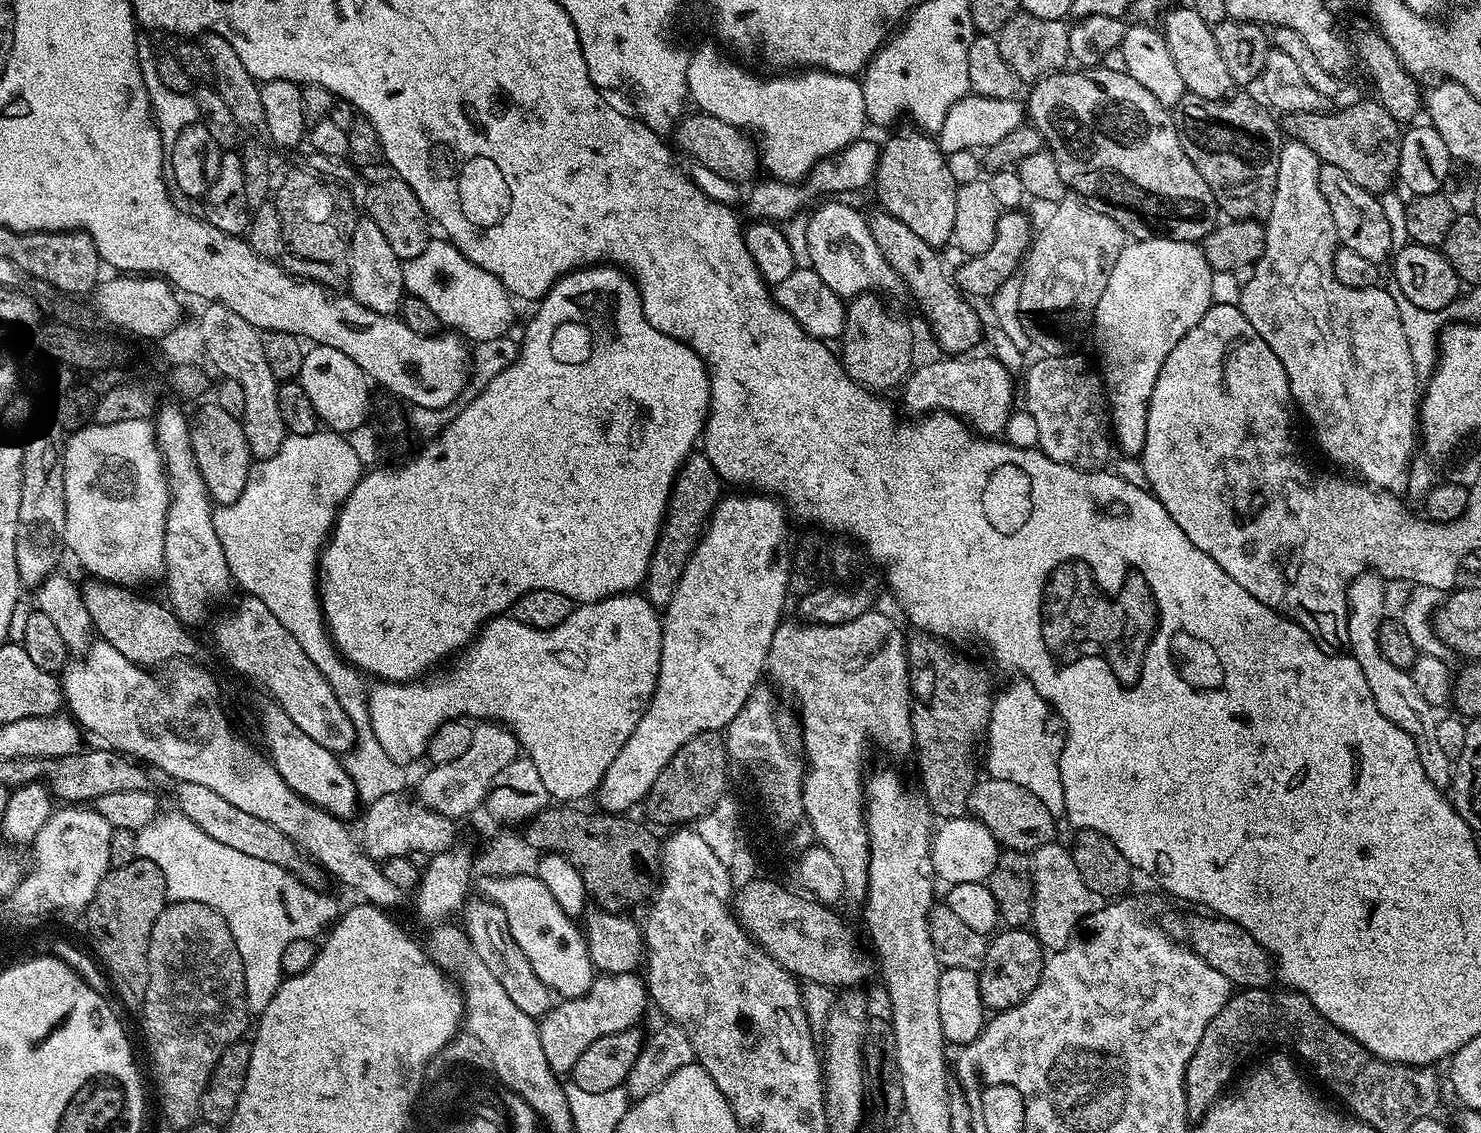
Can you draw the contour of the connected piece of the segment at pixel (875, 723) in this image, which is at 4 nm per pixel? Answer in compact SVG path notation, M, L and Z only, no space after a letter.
M869 610L862 613L858 618L854 618L845 624L838 626L826 626L825 624L809 624L801 622L799 619L785 619L774 630L774 638L770 642L768 651L768 662L766 665L767 675L772 675L773 685L781 684L788 692L796 695L796 700L800 703L798 711L798 723L802 729L802 752L806 757L806 771L804 773L804 793L802 802L804 803L804 814L807 824L812 826L812 832L817 836L819 847L830 850L830 854L838 861L838 866L842 869L842 882L844 883L845 897L850 901L863 901L868 894L868 826L866 823L866 772L864 774L864 751L868 748L868 740L877 740L888 752L893 752L896 756L904 756L913 751L912 742L912 677L908 670L908 646L906 636L900 633L900 628L884 612Z

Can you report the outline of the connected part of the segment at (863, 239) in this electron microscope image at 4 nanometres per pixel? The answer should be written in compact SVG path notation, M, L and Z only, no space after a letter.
M824 204L813 214L812 221L806 226L806 233L811 268L818 272L834 294L855 298L872 291L892 292L901 287L896 271L878 250L878 242L874 242L874 234L870 234L863 211L860 213L848 204Z

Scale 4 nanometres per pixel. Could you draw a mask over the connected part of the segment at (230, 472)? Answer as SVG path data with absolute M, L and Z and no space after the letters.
M208 402L197 410L196 416L193 415L189 432L192 453L207 486L209 499L221 507L232 504L245 489L254 462L249 443L246 442L243 423L237 417L227 414L216 403Z

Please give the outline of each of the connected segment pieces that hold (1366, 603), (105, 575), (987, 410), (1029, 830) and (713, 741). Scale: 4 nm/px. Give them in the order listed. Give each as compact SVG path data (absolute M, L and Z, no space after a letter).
M1369 570L1358 578L1354 578L1348 585L1348 643L1347 651L1362 666L1362 674L1366 678L1366 686L1370 686L1370 694L1374 694L1374 702L1378 710L1394 726L1398 726L1410 736L1416 743L1416 749L1422 762L1422 770L1426 772L1426 778L1437 788L1444 790L1451 785L1454 775L1454 764L1449 756L1442 754L1442 746L1438 746L1436 737L1437 717L1434 708L1428 704L1414 684L1411 671L1406 668L1394 666L1394 662L1386 662L1382 658L1382 650L1378 646L1378 629L1386 619L1384 612L1384 577L1377 576Z
M148 420L116 422L113 425L100 425L95 422L87 428L79 428L67 437L64 446L65 490L66 490L66 528L64 542L67 551L76 555L76 560L84 568L92 568L93 577L109 584L136 586L143 580L159 581L164 574L164 531L166 530L166 514L168 513L168 473L164 459L160 456L160 448L156 445L156 430Z
M993 355L943 357L942 361L917 365L905 380L904 404L912 414L928 414L933 411L951 412L966 419L983 437L1001 435L1014 410L1014 380L1009 369Z
M981 779L972 785L968 812L986 826L1001 849L1031 854L1038 846L1055 841L1057 817L1030 790L1005 780Z
M703 732L683 744L658 774L646 797L648 816L656 824L688 826L706 815L726 794L728 784L728 747L720 732Z

